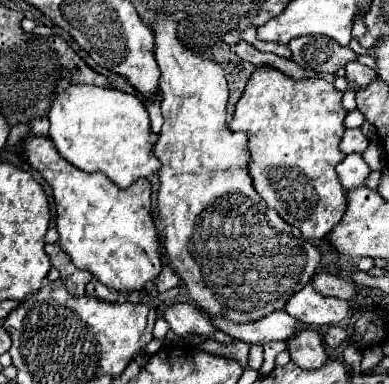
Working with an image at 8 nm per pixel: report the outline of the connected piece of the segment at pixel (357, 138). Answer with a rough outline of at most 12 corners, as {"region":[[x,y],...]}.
{"region":[[359,128],[345,130],[339,150],[363,152],[369,140]]}

